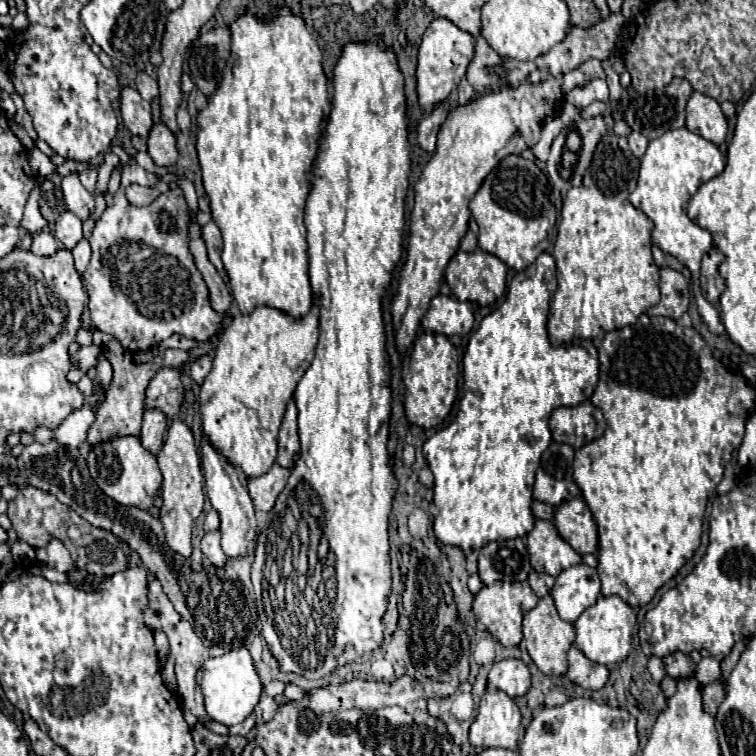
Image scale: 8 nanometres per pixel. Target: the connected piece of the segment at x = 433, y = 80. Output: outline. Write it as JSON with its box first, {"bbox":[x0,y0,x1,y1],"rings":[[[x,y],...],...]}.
{"bbox":[416,18,476,110],"rings":[[[434,18],[430,22],[430,26],[426,28],[424,36],[422,36],[422,44],[418,50],[418,70],[416,70],[416,78],[418,78],[418,100],[422,110],[430,110],[438,104],[442,104],[448,96],[450,90],[456,88],[456,80],[458,84],[466,74],[466,68],[474,56],[474,44],[476,38],[460,28],[456,28],[456,24],[452,24],[450,20],[444,18]]]}

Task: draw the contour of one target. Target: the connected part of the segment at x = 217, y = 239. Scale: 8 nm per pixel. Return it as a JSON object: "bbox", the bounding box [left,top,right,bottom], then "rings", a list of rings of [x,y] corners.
{"bbox":[204,222,222,270],"rings":[[[208,222],[204,228],[204,240],[206,240],[206,246],[208,246],[208,256],[210,256],[210,262],[222,270],[222,260],[220,260],[220,252],[222,252],[222,236],[220,236],[220,228],[216,226],[216,222]]]}

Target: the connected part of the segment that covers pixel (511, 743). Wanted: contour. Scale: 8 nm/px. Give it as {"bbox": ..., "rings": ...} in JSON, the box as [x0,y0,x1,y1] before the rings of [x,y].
{"bbox":[470,686,520,750],"rings":[[[488,686],[470,726],[470,744],[474,748],[516,750],[520,720],[518,704],[508,694]]]}

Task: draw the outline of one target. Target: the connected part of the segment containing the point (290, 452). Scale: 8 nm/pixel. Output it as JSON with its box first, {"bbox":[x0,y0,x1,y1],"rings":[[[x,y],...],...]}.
{"bbox":[276,400,300,468],"rings":[[[294,400],[288,402],[282,428],[278,434],[278,458],[276,462],[284,468],[292,466],[292,456],[300,450],[300,440],[298,440],[298,428],[296,428],[296,404]]]}

